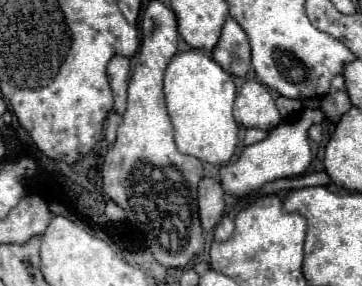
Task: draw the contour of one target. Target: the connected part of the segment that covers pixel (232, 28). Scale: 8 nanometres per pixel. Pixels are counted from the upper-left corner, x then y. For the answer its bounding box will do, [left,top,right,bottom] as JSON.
[213,18,251,76]

